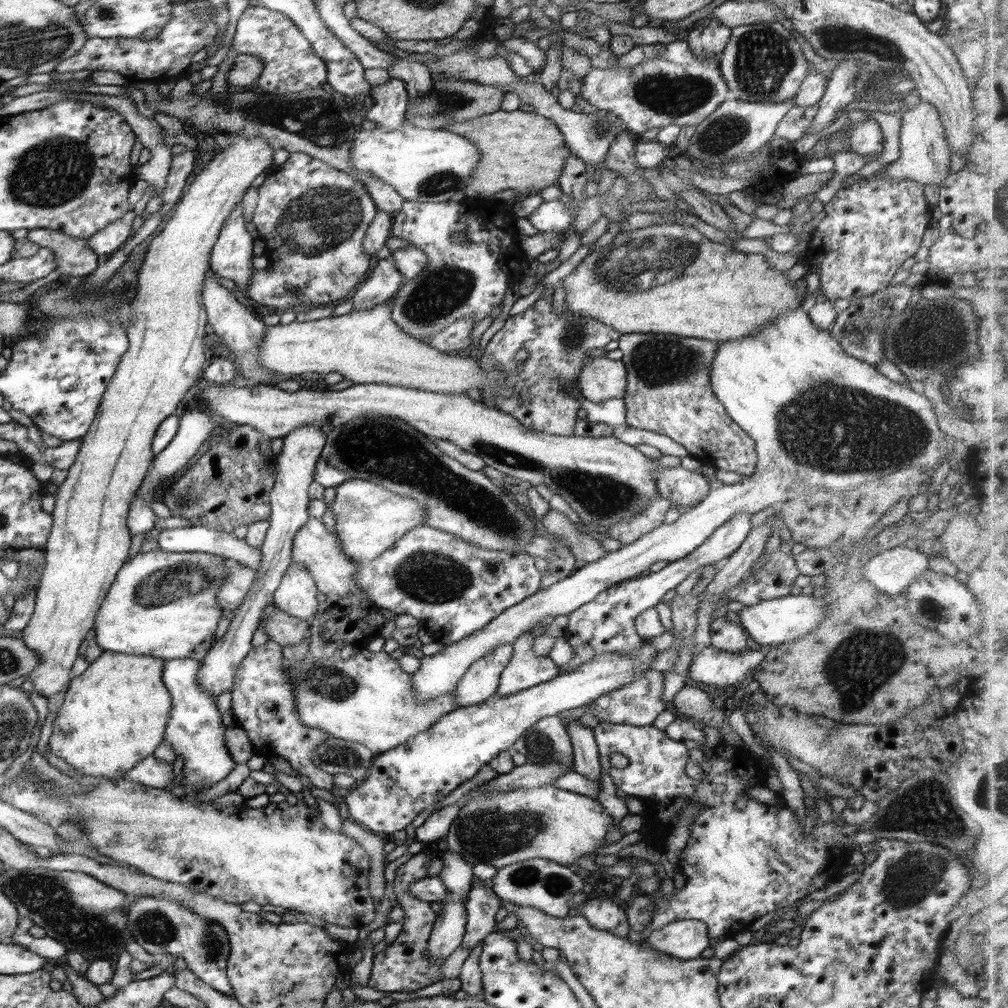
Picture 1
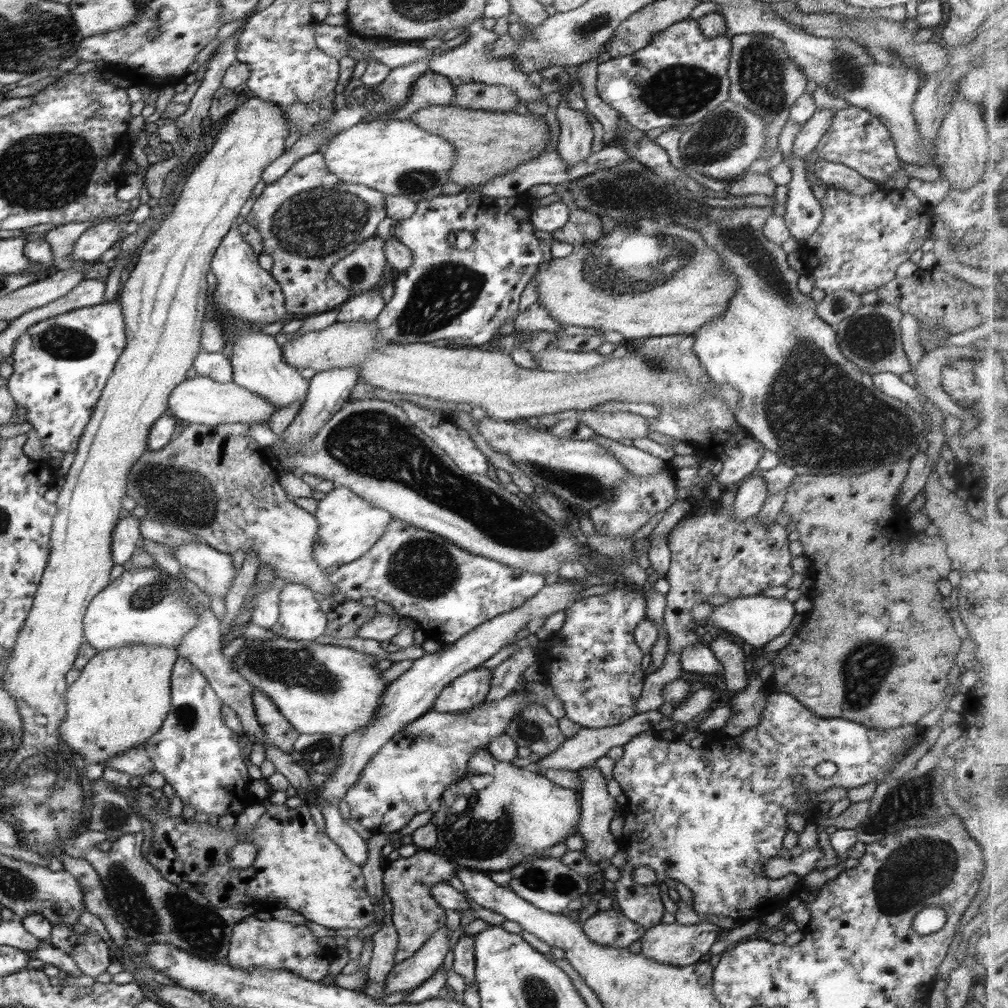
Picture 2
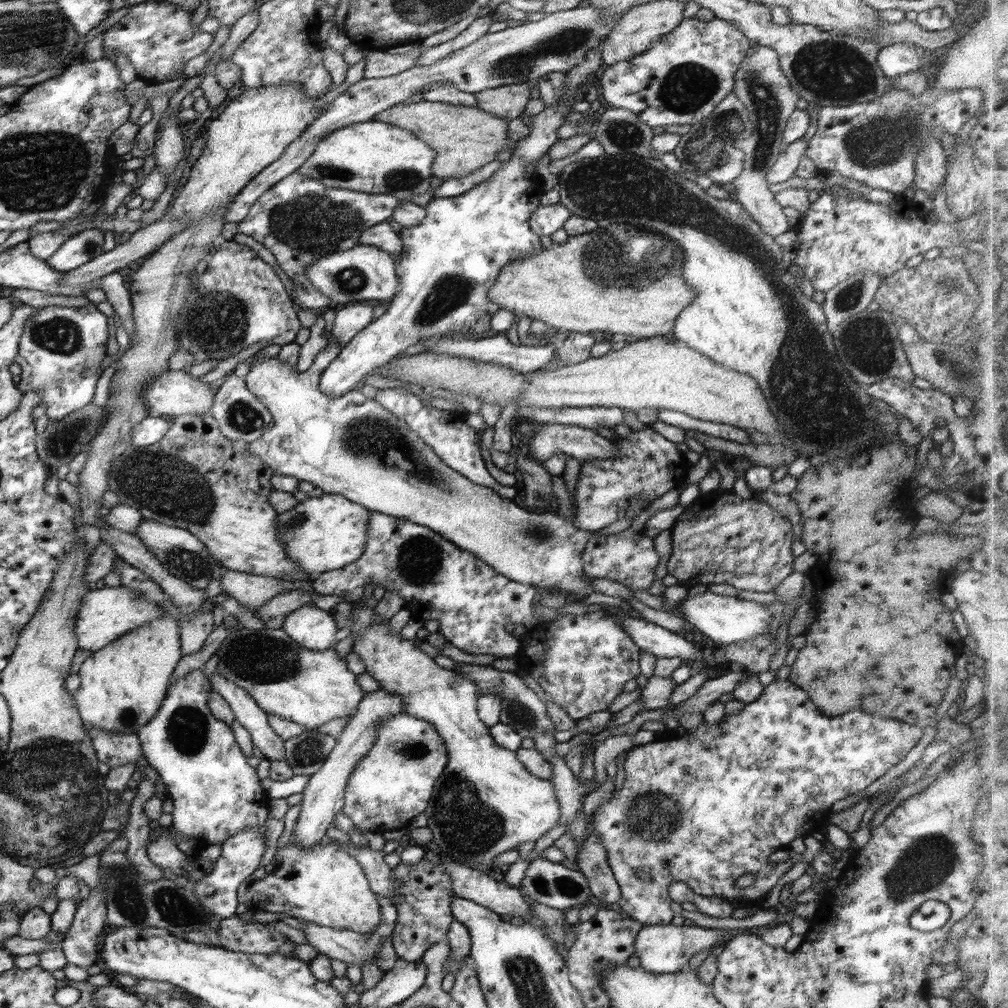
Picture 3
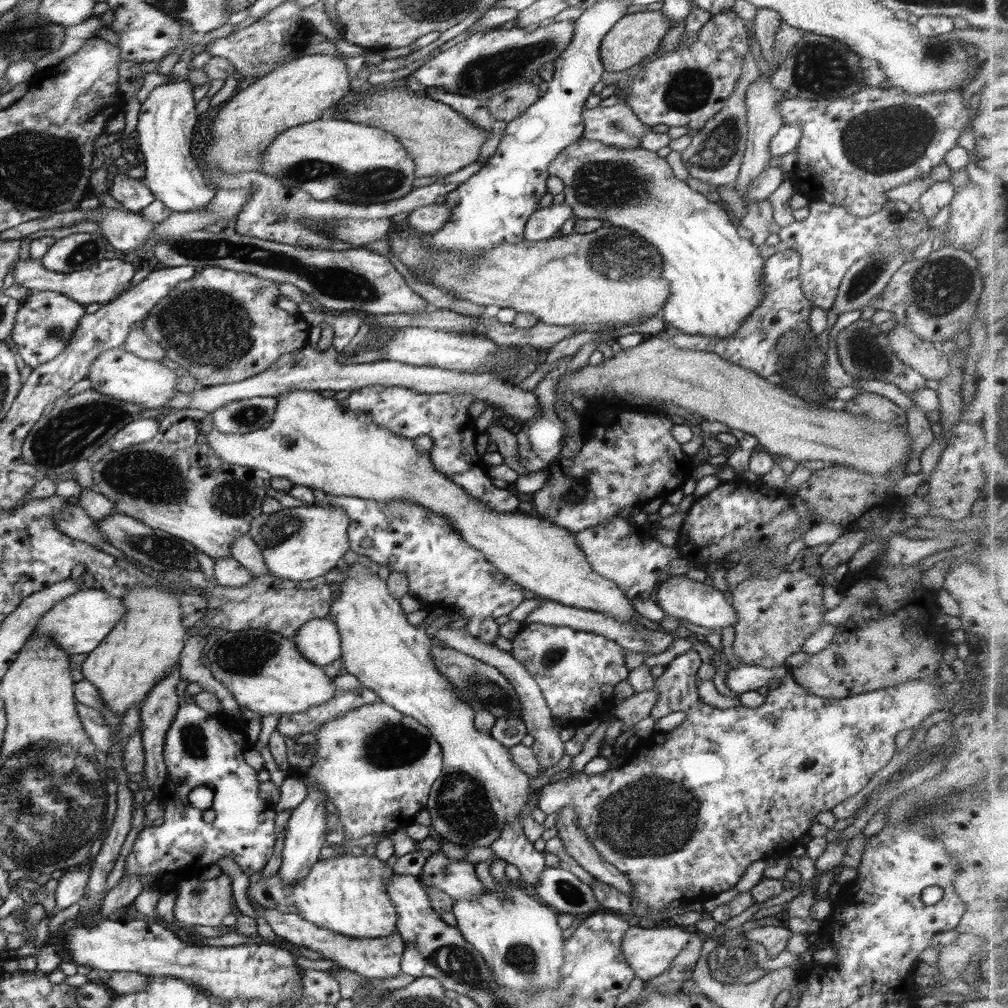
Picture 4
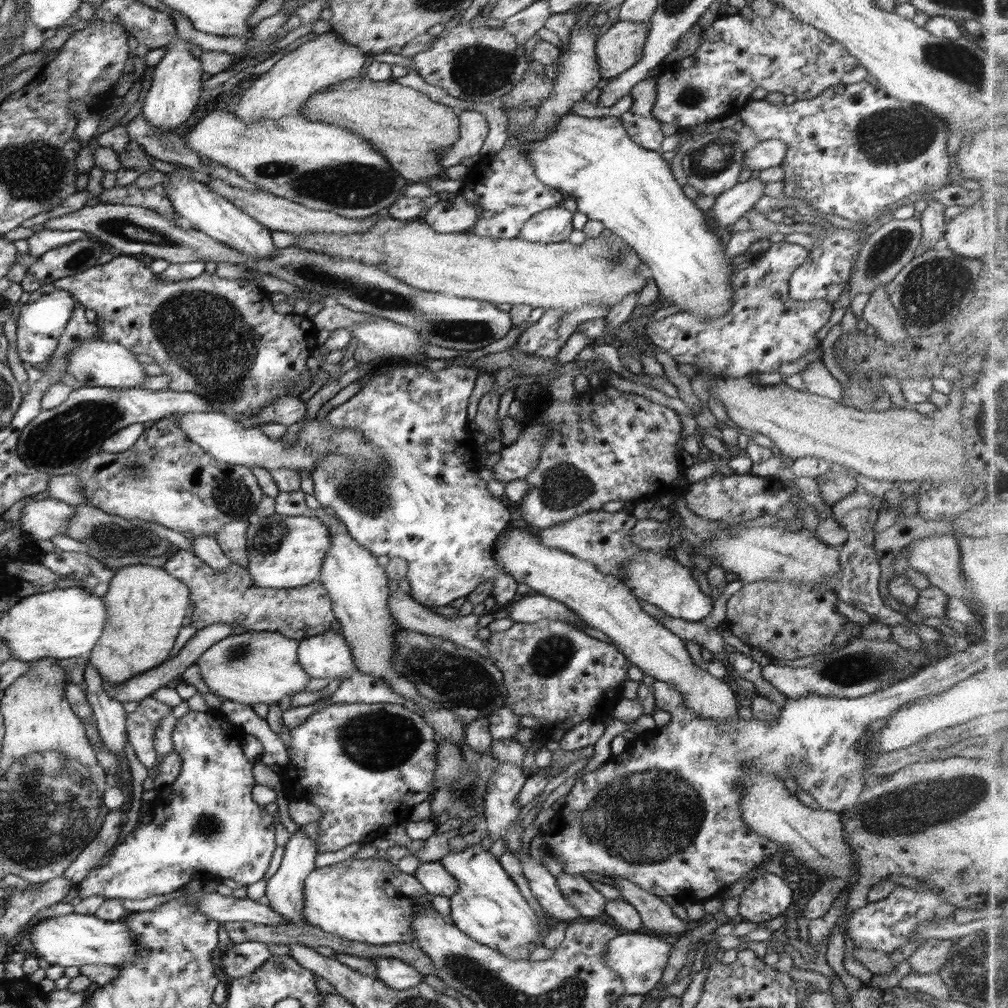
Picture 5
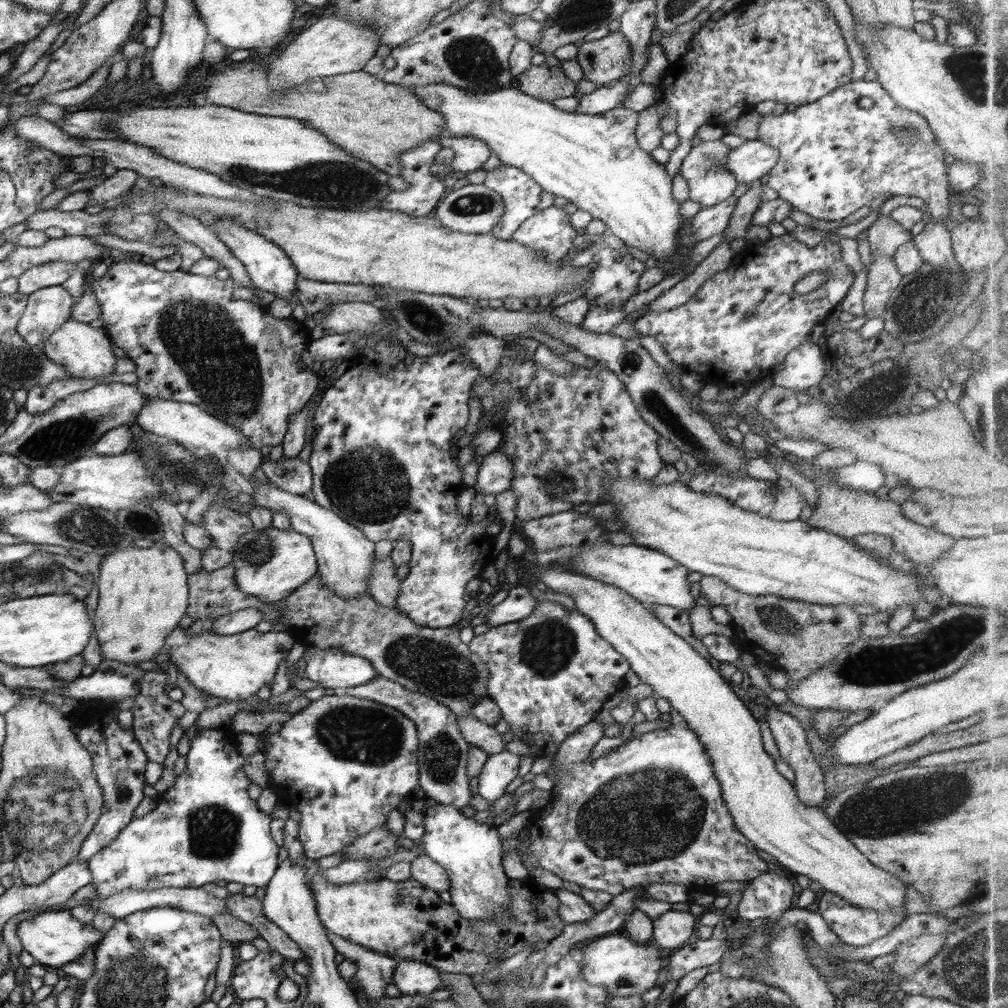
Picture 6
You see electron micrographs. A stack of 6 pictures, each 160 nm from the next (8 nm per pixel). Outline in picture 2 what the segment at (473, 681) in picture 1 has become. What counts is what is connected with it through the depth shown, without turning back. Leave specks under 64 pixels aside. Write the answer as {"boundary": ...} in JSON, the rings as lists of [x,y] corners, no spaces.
{"boundary":[[[477,667],[466,672],[438,695],[433,702],[433,710],[449,713],[461,713],[472,710],[485,702],[491,687],[492,670]]]}

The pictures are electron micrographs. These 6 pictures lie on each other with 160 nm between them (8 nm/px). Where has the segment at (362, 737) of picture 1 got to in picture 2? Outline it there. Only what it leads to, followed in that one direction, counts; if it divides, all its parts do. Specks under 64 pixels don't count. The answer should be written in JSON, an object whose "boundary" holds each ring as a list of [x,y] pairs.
{"boundary":[[[280,636],[279,638],[271,640],[258,640],[251,639],[247,640],[248,645],[234,655],[233,657],[226,657],[226,660],[230,662],[230,666],[234,670],[238,671],[238,674],[241,674],[253,687],[260,689],[262,692],[265,692],[270,698],[275,702],[275,705],[280,709],[280,712],[292,723],[292,726],[302,734],[337,734],[338,736],[347,736],[351,732],[357,732],[361,728],[365,728],[365,724],[369,724],[377,711],[377,708],[381,705],[381,700],[389,682],[382,678],[382,672],[376,670],[372,663],[377,662],[378,660],[374,658],[375,656],[370,656],[367,654],[362,654],[360,651],[336,646],[329,644],[320,644],[316,641],[308,640],[292,640],[291,638],[286,638]]]}

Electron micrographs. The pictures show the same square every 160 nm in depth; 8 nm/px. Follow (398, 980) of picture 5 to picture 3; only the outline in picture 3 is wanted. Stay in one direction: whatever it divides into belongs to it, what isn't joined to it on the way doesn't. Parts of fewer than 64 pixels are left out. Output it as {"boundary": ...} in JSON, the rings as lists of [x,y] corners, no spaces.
{"boundary":[[[378,896],[378,903],[381,912],[381,922],[377,930],[372,932],[372,934],[360,934],[348,930],[337,930],[306,922],[304,922],[304,927],[300,931],[304,933],[308,945],[311,945],[318,951],[318,955],[324,954],[328,956],[328,958],[341,960],[342,962],[346,962],[348,966],[354,963],[361,968],[366,961],[370,961],[376,965],[376,952],[380,952],[380,946],[382,946],[388,938],[392,938],[398,916],[398,911],[396,911],[393,902],[390,902],[388,898]]]}

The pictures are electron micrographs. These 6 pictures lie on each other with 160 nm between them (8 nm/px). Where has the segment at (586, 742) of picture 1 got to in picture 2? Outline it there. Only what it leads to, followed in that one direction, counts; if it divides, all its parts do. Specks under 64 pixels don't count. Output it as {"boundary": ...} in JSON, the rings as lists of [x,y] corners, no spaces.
{"boundary":[[[594,765],[578,769],[577,773],[581,783],[581,817],[578,834],[586,840],[586,848],[583,850],[586,853],[586,858],[592,864],[600,864],[600,861],[612,859],[620,850],[618,839],[612,835],[609,826],[610,821],[614,818],[614,812],[623,809],[623,806],[608,793],[606,779]]]}

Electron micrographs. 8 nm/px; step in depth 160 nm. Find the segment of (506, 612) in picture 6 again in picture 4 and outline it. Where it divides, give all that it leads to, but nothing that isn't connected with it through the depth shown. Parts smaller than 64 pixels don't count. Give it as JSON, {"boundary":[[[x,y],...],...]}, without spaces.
{"boundary":[[[542,600],[542,605],[534,609],[534,611],[526,617],[523,626],[534,623],[550,626],[565,626],[573,628],[574,630],[599,634],[617,642],[622,648],[626,648],[626,650],[632,650],[632,652],[638,652],[638,654],[646,654],[646,657],[668,650],[668,646],[675,640],[675,636],[671,636],[670,634],[664,634],[661,631],[651,629],[643,629],[642,627],[633,627],[603,612],[566,606],[565,604],[550,600]]]}

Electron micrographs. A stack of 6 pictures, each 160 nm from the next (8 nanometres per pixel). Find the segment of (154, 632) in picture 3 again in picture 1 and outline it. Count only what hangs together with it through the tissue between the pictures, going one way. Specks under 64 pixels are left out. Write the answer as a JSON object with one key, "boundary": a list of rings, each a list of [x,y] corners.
{"boundary":[[[104,651],[80,676],[71,677],[66,700],[57,710],[53,722],[49,750],[85,776],[125,778],[141,760],[153,756],[154,750],[165,739],[164,728],[167,728],[166,722],[171,714],[170,706],[174,706],[170,704],[170,694],[163,683],[166,665],[164,658]]]}

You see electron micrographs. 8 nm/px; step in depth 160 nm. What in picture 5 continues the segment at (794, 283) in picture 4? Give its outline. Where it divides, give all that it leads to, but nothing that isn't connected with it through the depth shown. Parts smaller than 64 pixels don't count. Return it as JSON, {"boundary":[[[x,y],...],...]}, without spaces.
{"boundary":[[[786,241],[771,243],[770,248],[764,252],[763,257],[752,261],[752,265],[748,266],[748,268],[737,270],[731,277],[731,284],[733,288],[733,308],[731,308],[724,316],[719,316],[718,318],[701,318],[701,316],[693,316],[693,314],[685,311],[684,313],[680,312],[666,316],[661,320],[655,321],[655,319],[652,318],[645,326],[646,336],[648,336],[648,339],[651,341],[653,346],[662,348],[662,350],[665,350],[668,352],[668,354],[671,354],[676,363],[691,364],[714,375],[726,375],[726,378],[742,378],[742,376],[762,374],[762,372],[776,372],[780,366],[782,366],[782,364],[794,362],[795,360],[798,360],[798,358],[802,358],[802,356],[805,354],[814,351],[817,346],[819,346],[820,342],[816,339],[816,332],[818,332],[818,330],[820,330],[828,322],[828,319],[833,311],[832,304],[828,304],[823,300],[804,302],[797,301],[796,299],[790,297],[789,278],[792,276],[795,269],[807,260],[808,255],[809,251],[798,244],[788,243]]]}

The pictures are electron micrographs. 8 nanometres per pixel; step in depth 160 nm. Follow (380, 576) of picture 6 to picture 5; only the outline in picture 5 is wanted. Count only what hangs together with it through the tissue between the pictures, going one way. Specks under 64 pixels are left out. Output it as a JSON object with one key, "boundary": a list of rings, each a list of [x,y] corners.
{"boundary":[[[400,589],[389,596],[387,603],[389,609],[392,611],[392,616],[397,620],[397,623],[401,628],[405,628],[408,631],[427,634],[428,636],[447,638],[454,644],[457,644],[466,650],[473,650],[476,654],[479,654],[490,661],[491,656],[485,642],[476,635],[476,632],[479,630],[478,619],[480,617],[480,612],[478,610],[474,610],[469,615],[460,615],[454,619],[444,617],[443,615],[431,611],[429,607],[425,607],[423,604],[416,602],[412,596],[404,593]]]}

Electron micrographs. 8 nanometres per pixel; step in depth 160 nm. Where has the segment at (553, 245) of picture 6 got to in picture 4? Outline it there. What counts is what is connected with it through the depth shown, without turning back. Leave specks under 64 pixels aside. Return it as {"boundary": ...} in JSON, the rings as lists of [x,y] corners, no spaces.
{"boundary":[[[566,203],[553,204],[536,210],[525,224],[523,238],[530,242],[553,239],[554,236],[558,236],[562,224],[573,216],[575,214]]]}

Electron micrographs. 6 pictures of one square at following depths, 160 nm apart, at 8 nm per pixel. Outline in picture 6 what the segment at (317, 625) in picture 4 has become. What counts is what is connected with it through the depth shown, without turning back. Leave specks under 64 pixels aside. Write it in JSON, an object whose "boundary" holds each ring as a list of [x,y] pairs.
{"boundary":[[[307,645],[304,651],[304,678],[326,689],[333,688],[343,692],[347,688],[366,684],[378,676],[368,660],[346,653],[338,649],[315,651]]]}

